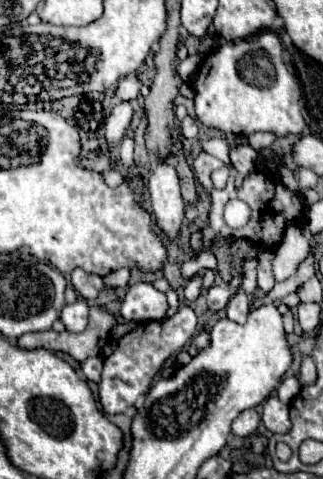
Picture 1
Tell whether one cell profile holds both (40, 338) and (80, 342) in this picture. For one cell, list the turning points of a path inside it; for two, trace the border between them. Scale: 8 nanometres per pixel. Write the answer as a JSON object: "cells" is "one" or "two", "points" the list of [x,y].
{"cells":"one","points":[[60,342]]}

